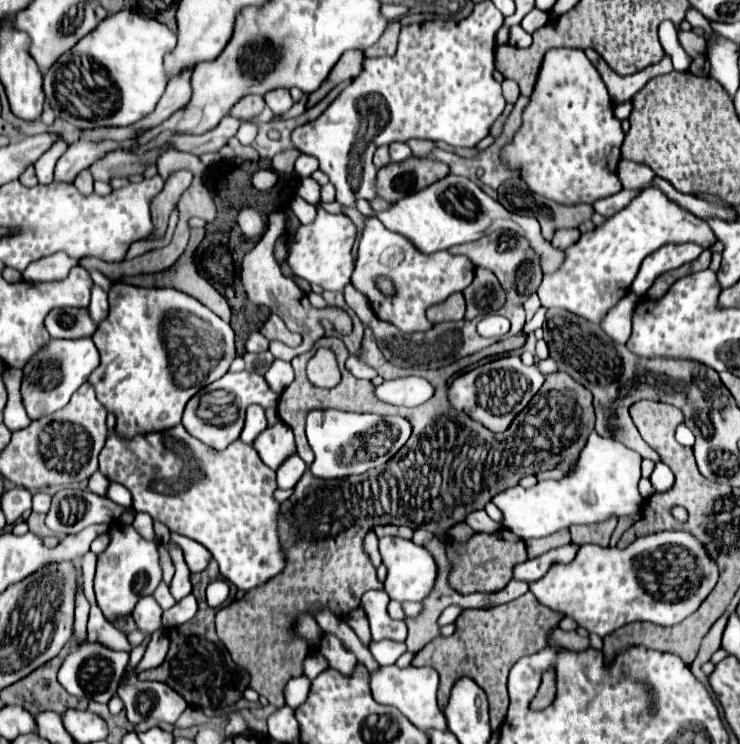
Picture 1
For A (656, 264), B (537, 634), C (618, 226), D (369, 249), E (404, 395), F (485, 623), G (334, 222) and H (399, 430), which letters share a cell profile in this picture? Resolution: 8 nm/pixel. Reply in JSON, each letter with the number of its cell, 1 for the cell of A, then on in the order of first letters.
{"A":1,"B":2,"C":3,"D":4,"E":5,"F":2,"G":6,"H":7}

